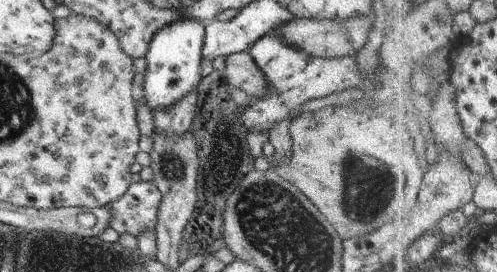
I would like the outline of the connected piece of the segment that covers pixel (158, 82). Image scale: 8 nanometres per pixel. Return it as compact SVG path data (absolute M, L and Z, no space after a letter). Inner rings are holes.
M183 18L169 22L160 27L151 38L146 54L144 55L146 69L143 74L142 96L145 103L151 108L151 113L157 109L168 108L174 101L195 89L201 79L199 76L199 62L204 39L204 26L201 20Z

